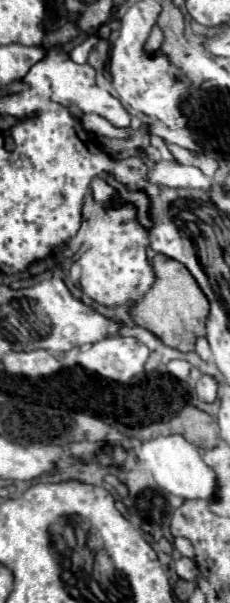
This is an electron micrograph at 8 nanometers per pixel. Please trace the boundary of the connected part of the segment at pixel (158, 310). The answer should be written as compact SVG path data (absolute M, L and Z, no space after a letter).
M156 255L152 261L152 267L156 273L156 283L148 289L146 297L130 309L130 313L136 325L152 331L164 345L182 353L194 351L196 339L204 337L204 323L208 317L208 299L204 297L202 289L198 287L190 271L176 259L170 259L166 255Z

